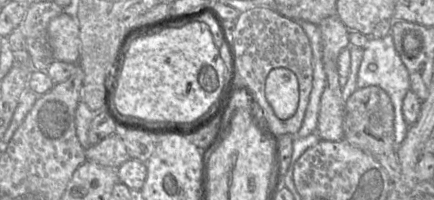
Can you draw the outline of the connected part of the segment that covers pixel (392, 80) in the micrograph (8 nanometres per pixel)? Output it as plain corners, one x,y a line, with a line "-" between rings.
391,33
381,39
369,37
364,47
363,59
358,71
357,88
371,85
381,87
392,101
394,107
394,141
395,146
398,147
405,139
409,127
403,115
402,105
404,97
411,87
408,70
395,49

